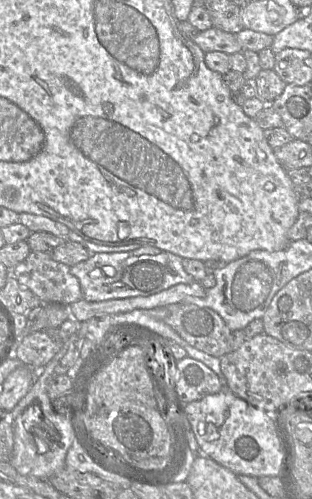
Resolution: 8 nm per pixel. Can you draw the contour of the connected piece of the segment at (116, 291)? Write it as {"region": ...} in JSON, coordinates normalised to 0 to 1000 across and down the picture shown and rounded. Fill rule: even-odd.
{"region":[[[452,493],[410,505],[308,507],[224,535],[253,561],[263,597],[279,605],[324,605],[439,593],[481,593],[574,567],[619,567],[583,529],[587,517],[494,493]]]}

